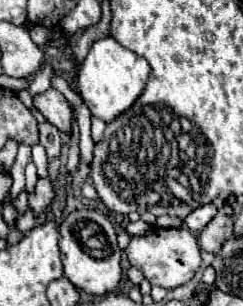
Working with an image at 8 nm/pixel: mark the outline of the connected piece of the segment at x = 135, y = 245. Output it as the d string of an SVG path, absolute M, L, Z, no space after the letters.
M159 228L151 230L145 236L131 236L125 254L129 264L139 268L151 286L161 286L165 290L189 282L201 264L197 238L191 234L189 228Z

